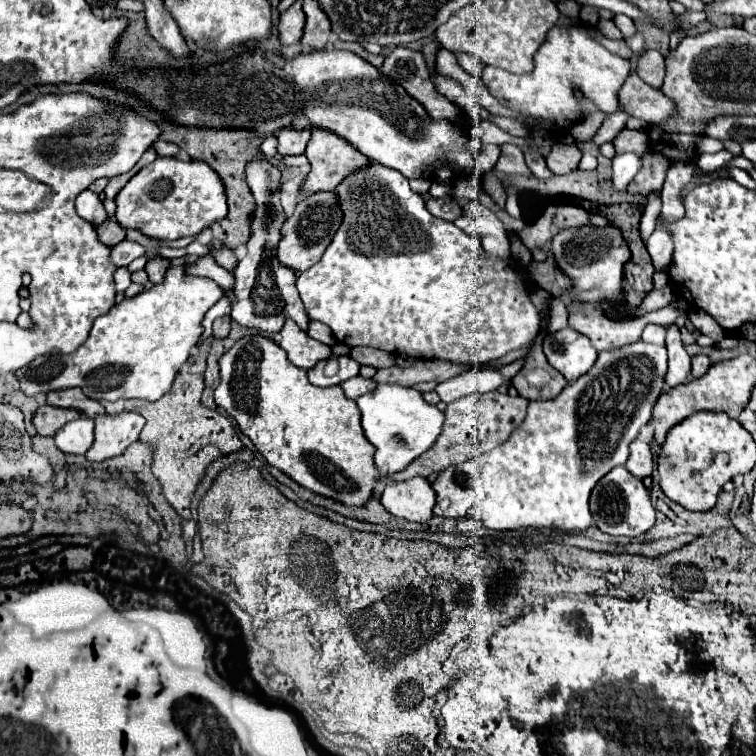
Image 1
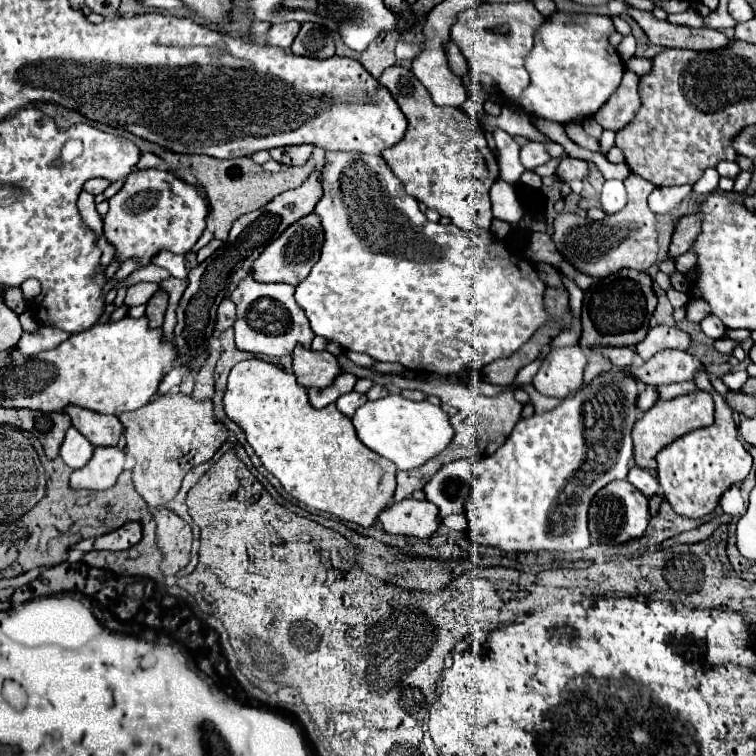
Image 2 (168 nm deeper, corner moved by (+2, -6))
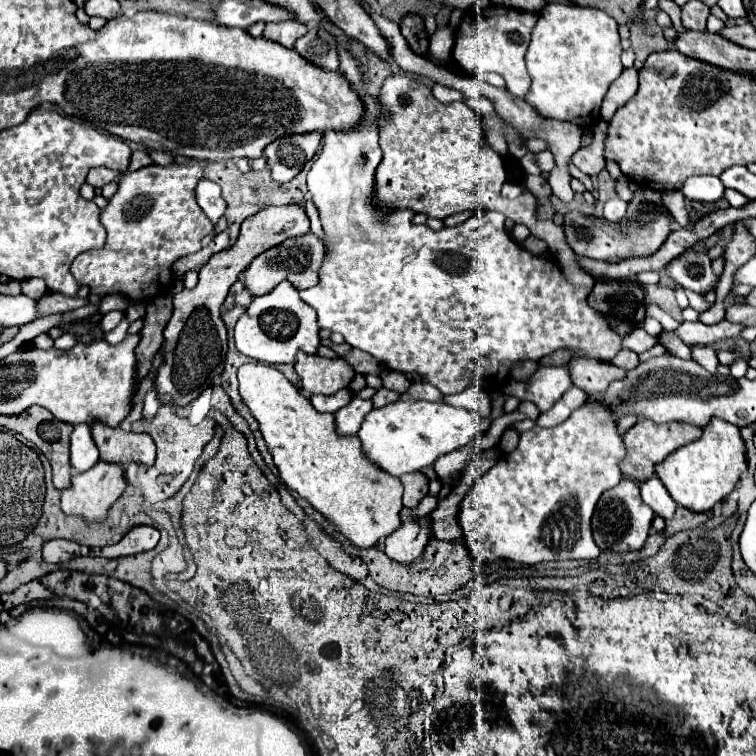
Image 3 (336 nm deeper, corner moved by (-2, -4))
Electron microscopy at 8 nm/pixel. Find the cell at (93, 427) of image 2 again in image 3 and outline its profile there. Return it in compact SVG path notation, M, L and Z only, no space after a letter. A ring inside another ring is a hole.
M90 423L90 431L102 461L114 463L146 463L152 465L156 457L154 441L148 433L124 431L122 427L104 427L104 423Z

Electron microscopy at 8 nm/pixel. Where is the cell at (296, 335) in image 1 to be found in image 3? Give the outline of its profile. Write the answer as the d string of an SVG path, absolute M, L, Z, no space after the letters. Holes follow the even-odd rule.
M300 351L300 355L296 355L294 367L300 379L300 387L306 393L334 395L338 389L348 387L354 377L354 367L342 357L326 359Z

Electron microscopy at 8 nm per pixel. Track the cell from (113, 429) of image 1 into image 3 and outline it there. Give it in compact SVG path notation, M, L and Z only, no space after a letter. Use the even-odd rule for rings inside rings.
M98 461L92 469L84 473L76 473L68 489L62 491L62 511L68 515L80 515L86 521L102 521L106 517L108 507L122 495L126 487L124 467L120 463L104 463Z

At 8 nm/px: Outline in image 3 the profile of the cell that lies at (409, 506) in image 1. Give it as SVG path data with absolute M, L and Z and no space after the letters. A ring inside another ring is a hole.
M410 517L402 521L402 525L392 535L386 537L384 551L388 557L400 563L410 563L424 551L430 537L432 537L430 517L420 517L420 519Z

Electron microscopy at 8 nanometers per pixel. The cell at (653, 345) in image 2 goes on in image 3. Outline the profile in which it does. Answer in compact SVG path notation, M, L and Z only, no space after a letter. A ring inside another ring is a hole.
M722 319L720 323L714 323L714 325L688 323L688 321L684 321L684 323L674 331L674 335L680 337L686 345L710 345L710 343L714 343L714 341L734 337L734 335L738 335L742 329L744 329L742 325L730 323L730 321L726 321L726 319Z

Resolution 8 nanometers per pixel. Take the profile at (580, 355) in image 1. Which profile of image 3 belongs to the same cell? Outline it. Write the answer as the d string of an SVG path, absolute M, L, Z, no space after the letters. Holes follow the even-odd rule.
M568 365L538 367L538 371L522 383L510 381L504 387L506 395L514 395L520 401L532 401L544 413L548 411L568 389L572 387Z

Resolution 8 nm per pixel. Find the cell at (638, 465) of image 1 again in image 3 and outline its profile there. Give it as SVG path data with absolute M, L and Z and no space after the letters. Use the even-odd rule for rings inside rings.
M656 475L652 479L646 479L644 483L640 483L640 491L642 491L644 503L648 503L656 515L660 515L664 519L670 519L674 515L676 503L668 495L666 487L660 483L660 479Z

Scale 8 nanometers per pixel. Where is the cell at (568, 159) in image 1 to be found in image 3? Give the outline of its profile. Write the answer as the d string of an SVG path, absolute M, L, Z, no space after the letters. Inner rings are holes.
M598 121L594 125L594 139L590 145L578 149L574 155L572 155L572 163L586 175L598 175L604 165L606 165L606 159L604 159L604 147L606 147L606 137L608 137L608 123L606 121Z

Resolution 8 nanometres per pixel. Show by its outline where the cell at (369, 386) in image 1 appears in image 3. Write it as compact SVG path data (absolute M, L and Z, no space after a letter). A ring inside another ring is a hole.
M352 397L352 401L348 405L344 405L340 411L336 411L336 425L340 435L354 435L358 433L366 413L372 409L372 401L370 399L361 399Z

